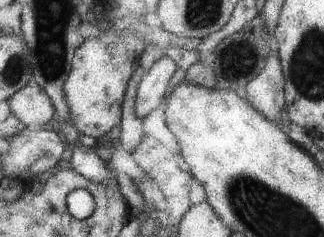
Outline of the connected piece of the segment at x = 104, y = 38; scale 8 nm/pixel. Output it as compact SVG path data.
M105 33L99 38L89 38L81 42L75 49L70 61L70 70L62 83L63 95L68 107L69 117L67 121L73 124L78 132L89 135L96 140L101 138L111 127L118 125L122 118L122 101L127 80L133 71L134 65L139 61L139 55L144 50L145 43L137 35L115 35Z

